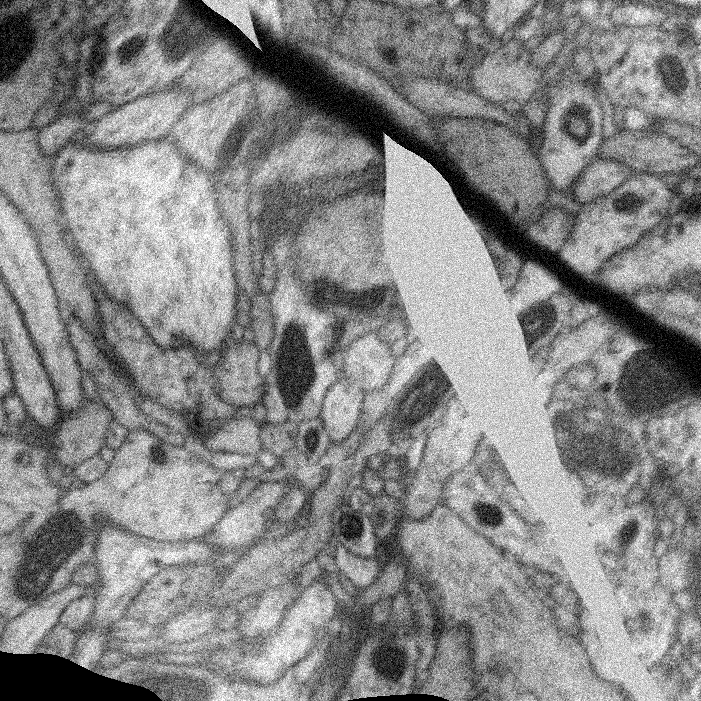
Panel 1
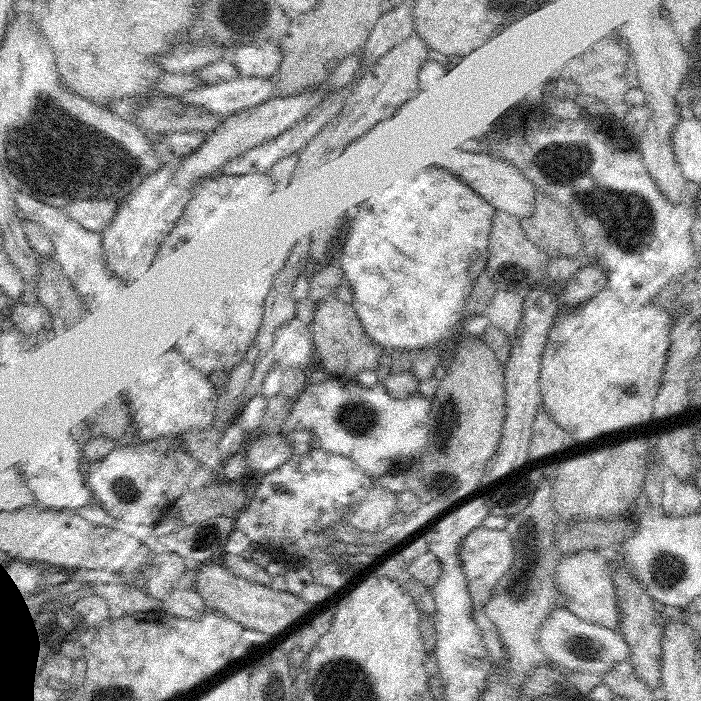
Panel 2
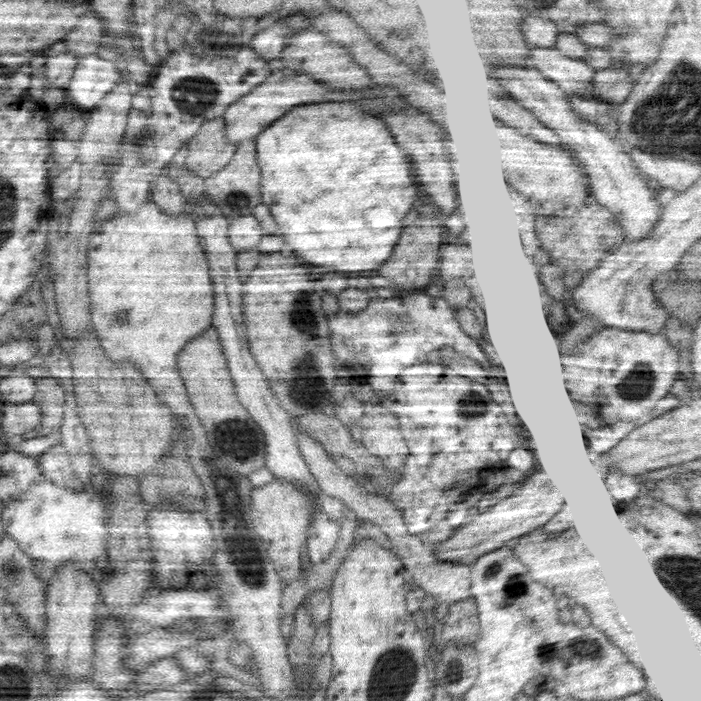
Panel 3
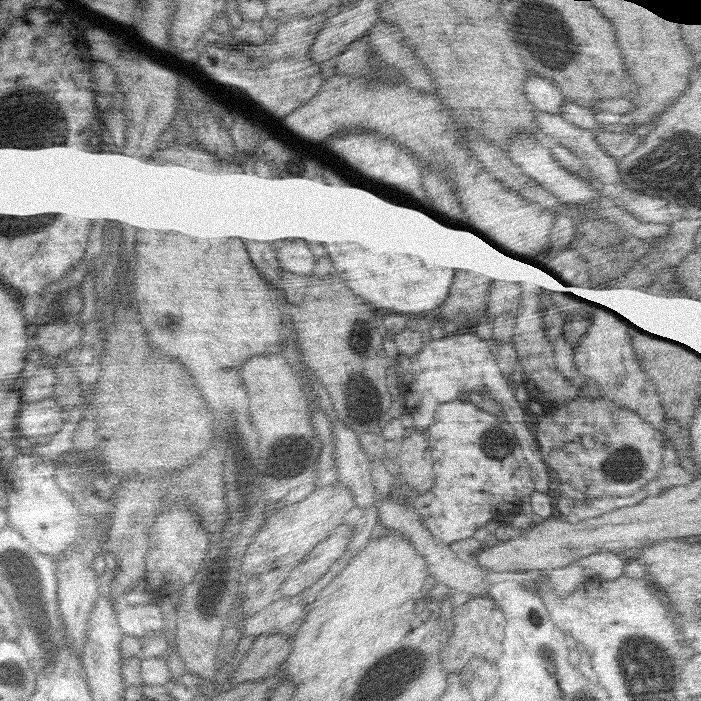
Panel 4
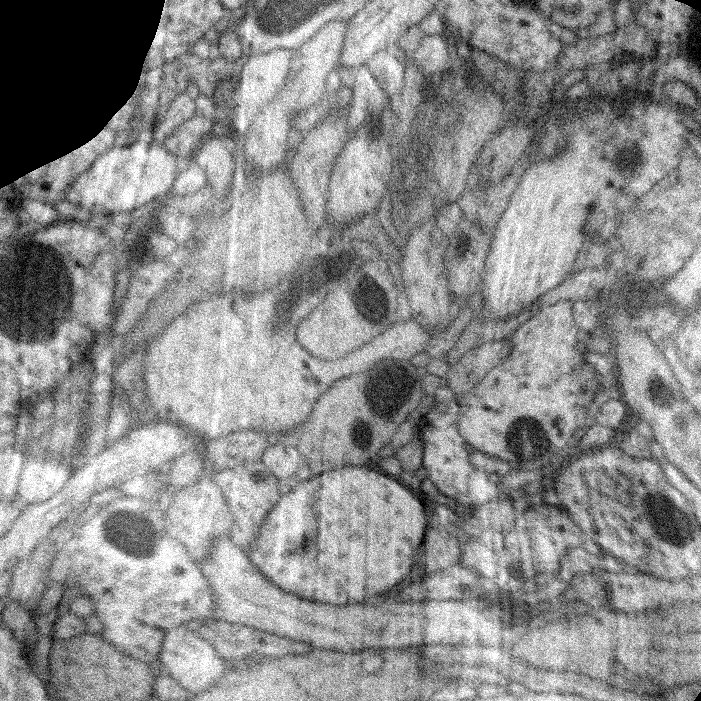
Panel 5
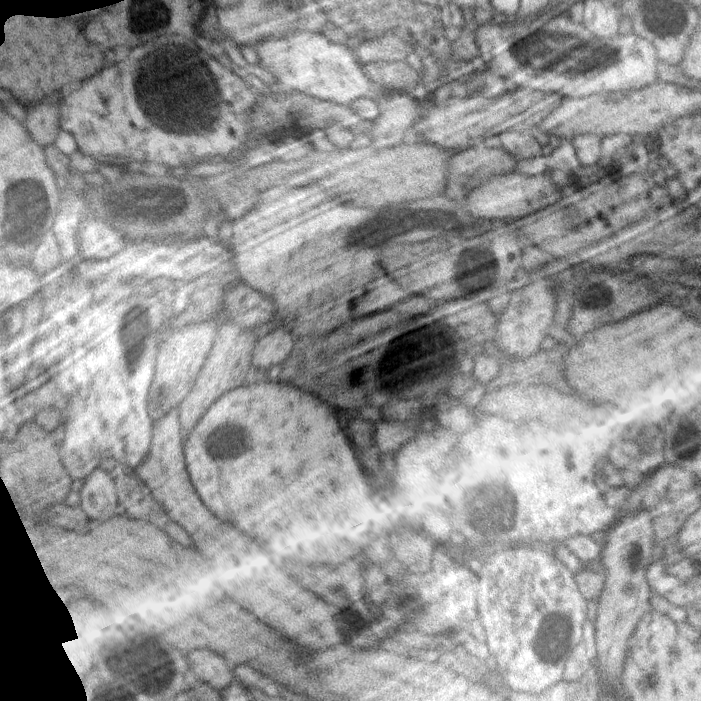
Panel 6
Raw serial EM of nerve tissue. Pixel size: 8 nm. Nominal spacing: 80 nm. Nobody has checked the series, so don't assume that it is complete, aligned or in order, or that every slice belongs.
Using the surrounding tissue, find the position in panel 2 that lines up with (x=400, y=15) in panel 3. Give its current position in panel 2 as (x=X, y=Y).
(x=331, y=47)

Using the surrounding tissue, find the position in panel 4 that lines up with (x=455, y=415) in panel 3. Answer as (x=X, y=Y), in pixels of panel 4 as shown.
(x=482, y=452)

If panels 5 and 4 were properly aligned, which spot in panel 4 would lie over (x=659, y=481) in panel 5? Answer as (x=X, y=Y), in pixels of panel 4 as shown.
(x=602, y=491)

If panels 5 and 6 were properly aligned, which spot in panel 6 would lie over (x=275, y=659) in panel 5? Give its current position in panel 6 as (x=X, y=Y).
(x=148, y=525)

